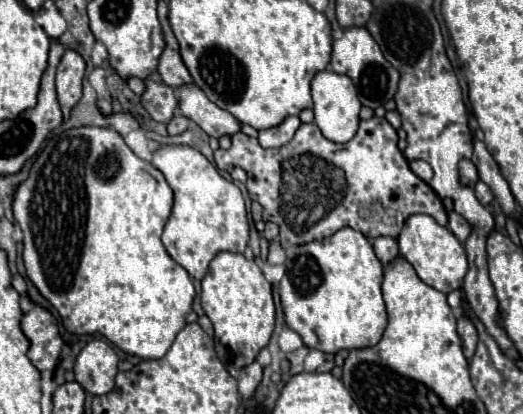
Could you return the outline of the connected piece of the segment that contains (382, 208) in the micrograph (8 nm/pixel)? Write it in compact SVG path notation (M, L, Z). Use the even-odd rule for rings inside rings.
M372 117L368 121L360 121L358 133L348 143L328 141L314 123L302 123L292 137L290 143L278 149L264 149L254 137L244 133L236 133L232 137L230 149L214 151L216 165L222 171L230 171L232 167L242 167L248 173L246 189L250 199L258 201L264 209L264 221L272 221L280 227L280 243L284 249L300 243L310 243L314 239L324 239L334 235L342 227L352 227L364 231L364 235L372 241L372 237L388 235L398 237L402 223L414 213L426 213L436 219L440 225L448 225L446 209L440 197L418 179L410 167L402 151L398 149L396 129L386 121Z

